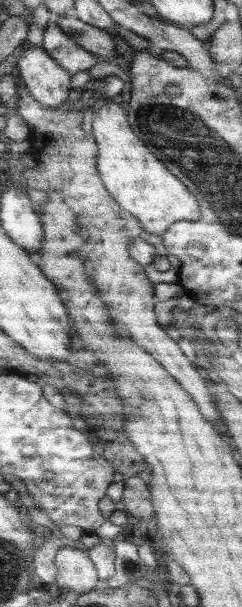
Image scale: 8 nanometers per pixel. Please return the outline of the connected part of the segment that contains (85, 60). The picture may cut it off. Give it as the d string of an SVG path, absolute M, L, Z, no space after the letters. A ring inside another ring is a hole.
M49 22L43 33L41 45L70 75L90 69L99 59L75 41L72 41L56 24Z

